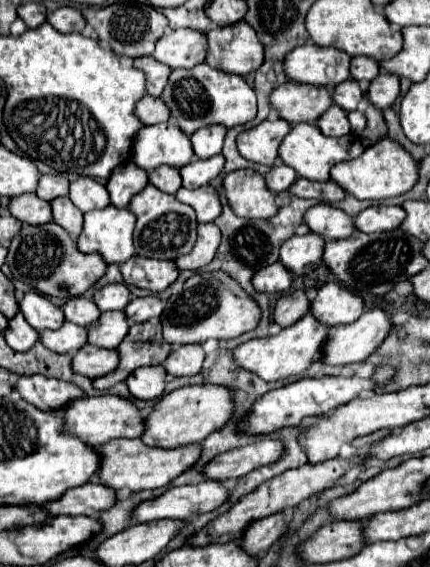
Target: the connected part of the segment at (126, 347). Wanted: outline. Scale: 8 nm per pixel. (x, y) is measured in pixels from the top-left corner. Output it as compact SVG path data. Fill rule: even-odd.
M150 319L146 323L132 323L118 351L122 355L122 363L116 367L116 371L94 379L94 387L110 389L112 385L126 381L126 377L138 367L162 365L168 359L172 345L162 337L160 321Z

